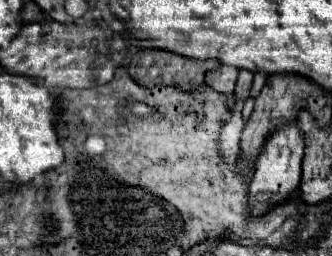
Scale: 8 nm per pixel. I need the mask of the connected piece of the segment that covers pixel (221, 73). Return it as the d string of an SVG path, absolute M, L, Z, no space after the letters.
M218 66L206 74L206 84L222 94L232 94L238 78L238 68L234 66Z

